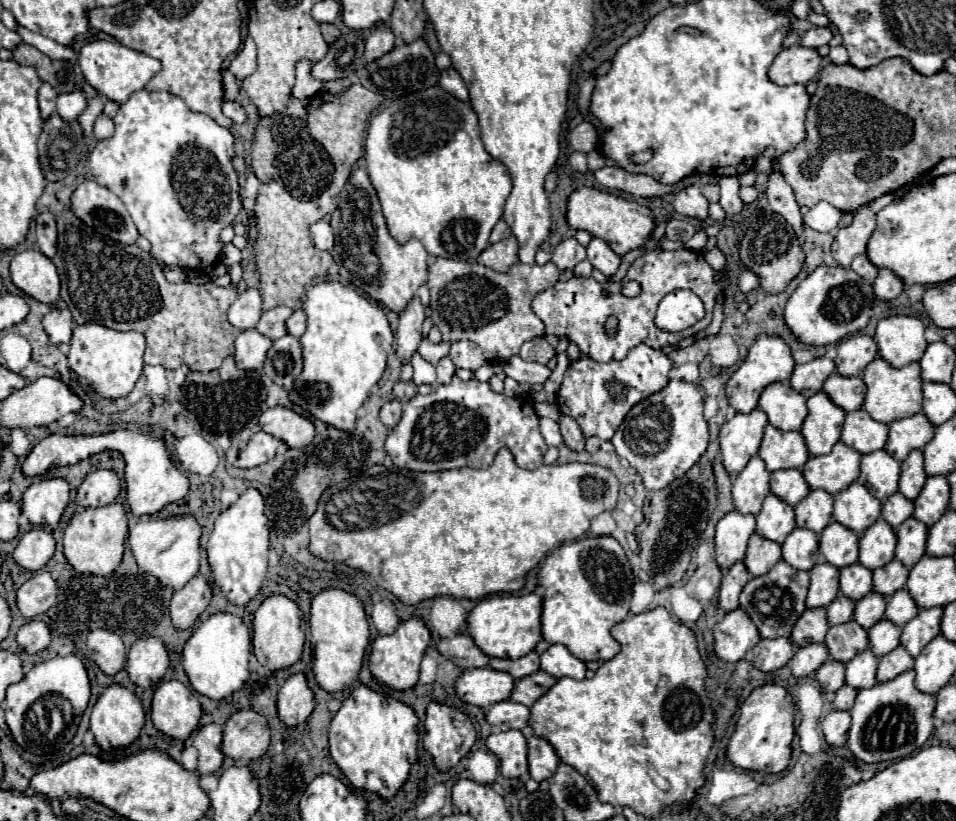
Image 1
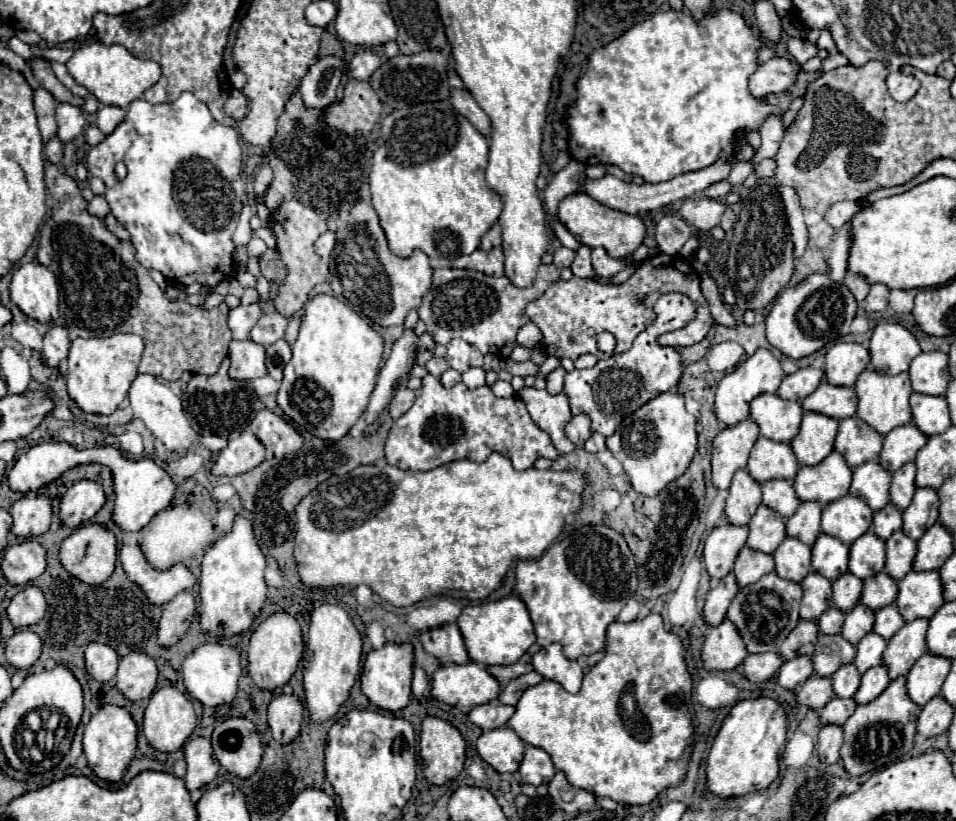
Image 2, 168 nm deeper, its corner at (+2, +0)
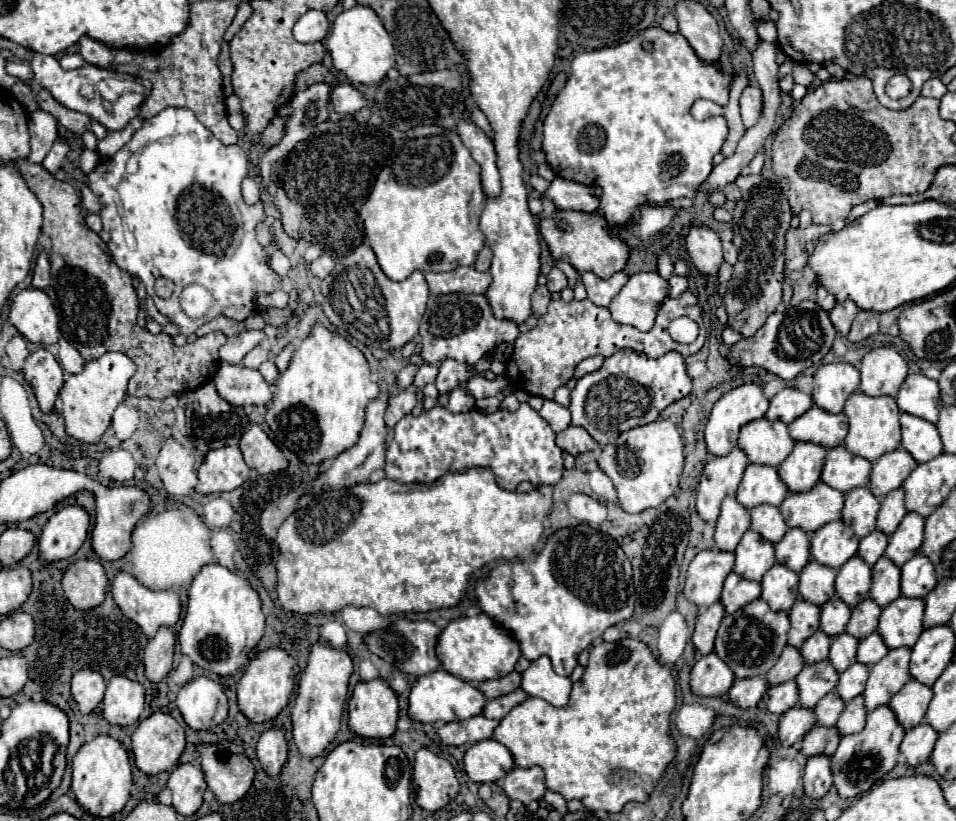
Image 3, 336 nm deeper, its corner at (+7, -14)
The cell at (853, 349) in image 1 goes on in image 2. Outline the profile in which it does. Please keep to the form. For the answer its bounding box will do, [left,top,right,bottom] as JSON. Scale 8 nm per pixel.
[824,342,870,386]

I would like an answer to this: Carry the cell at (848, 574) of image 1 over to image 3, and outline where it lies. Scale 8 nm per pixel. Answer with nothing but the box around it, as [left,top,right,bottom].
[821,596,851,636]

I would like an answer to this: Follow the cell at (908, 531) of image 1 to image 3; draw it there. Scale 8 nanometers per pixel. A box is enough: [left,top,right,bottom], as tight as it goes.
[869,556,901,606]

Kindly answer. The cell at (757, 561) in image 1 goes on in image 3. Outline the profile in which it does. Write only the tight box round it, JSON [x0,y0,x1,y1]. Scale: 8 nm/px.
[721,572,761,614]

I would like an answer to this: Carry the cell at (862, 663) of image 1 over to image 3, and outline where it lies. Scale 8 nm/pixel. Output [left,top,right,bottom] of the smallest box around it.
[815,690,845,726]

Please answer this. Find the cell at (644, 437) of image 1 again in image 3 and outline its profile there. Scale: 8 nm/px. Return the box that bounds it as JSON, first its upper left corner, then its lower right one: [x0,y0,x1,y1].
[597,418,685,514]

